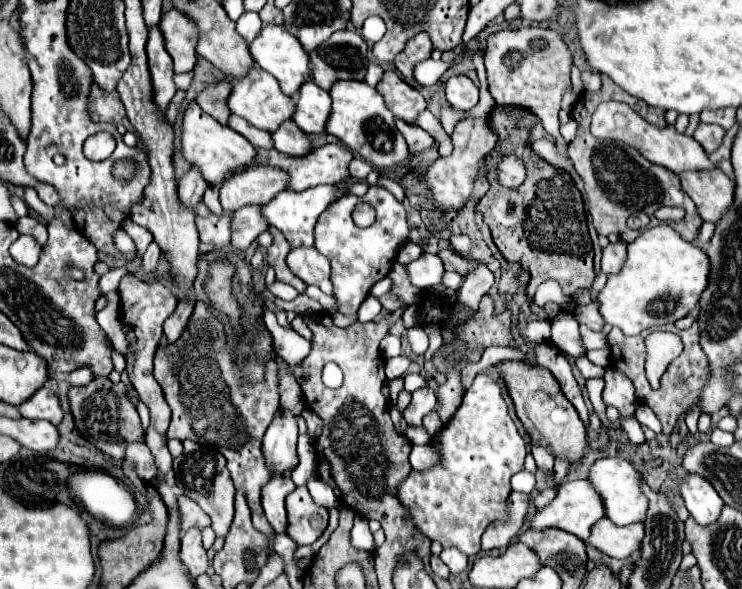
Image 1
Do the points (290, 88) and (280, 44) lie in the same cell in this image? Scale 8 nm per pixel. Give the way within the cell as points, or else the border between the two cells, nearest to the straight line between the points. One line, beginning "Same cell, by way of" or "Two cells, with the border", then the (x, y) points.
Same cell, by way of (288, 66)

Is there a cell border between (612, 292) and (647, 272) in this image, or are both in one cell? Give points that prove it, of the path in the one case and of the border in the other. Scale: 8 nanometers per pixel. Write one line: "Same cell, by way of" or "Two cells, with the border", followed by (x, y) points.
Same cell, by way of (629, 280)

